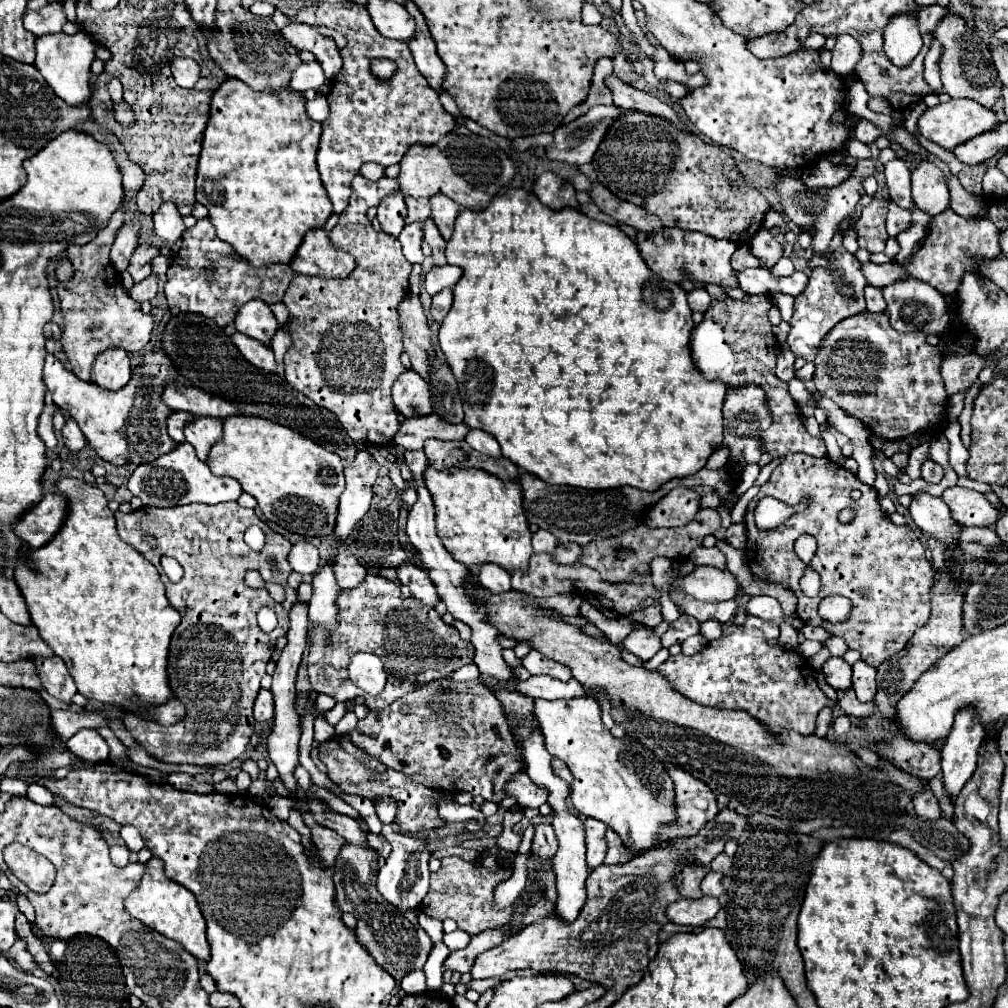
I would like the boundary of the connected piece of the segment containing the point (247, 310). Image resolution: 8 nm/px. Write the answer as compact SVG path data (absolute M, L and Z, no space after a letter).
M250 300L238 310L238 332L270 346L276 330L278 330L278 322L270 312L268 304L260 300Z

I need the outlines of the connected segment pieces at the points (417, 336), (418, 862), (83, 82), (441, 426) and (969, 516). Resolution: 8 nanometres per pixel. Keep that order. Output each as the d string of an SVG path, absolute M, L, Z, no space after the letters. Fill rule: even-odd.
M406 294L406 298L402 298L402 302L398 304L398 316L402 326L402 350L410 356L412 370L428 380L428 358L434 356L434 348L420 298Z
M383 825L381 834L387 839L392 846L390 858L386 860L384 868L378 870L376 878L376 888L386 898L386 902L392 902L392 906L398 906L400 910L414 910L422 904L422 898L428 894L428 850L426 850L426 840L418 840L410 834L398 834L391 836L391 826ZM424 852L424 854L422 854Z
M86 32L76 34L46 34L46 38L36 38L36 58L34 66L50 84L50 88L70 106L86 104L90 100L90 64L96 58L96 42Z
M428 414L428 416L418 416L418 418L406 418L398 426L398 434L394 436L394 440L406 450L422 450L428 438L464 440L466 432L468 432L466 424L446 424L436 414Z
M952 486L940 498L950 506L952 518L964 526L992 526L998 522L998 510L976 490Z

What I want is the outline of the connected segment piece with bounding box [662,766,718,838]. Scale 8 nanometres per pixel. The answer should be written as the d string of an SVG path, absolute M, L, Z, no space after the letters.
M668 766L668 774L676 786L676 824L666 826L662 838L694 836L718 814L716 794L684 770Z

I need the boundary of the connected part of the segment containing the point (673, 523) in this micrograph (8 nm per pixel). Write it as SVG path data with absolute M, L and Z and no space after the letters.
M678 486L660 498L658 506L646 514L648 528L678 528L688 524L700 510L700 496L684 486Z

